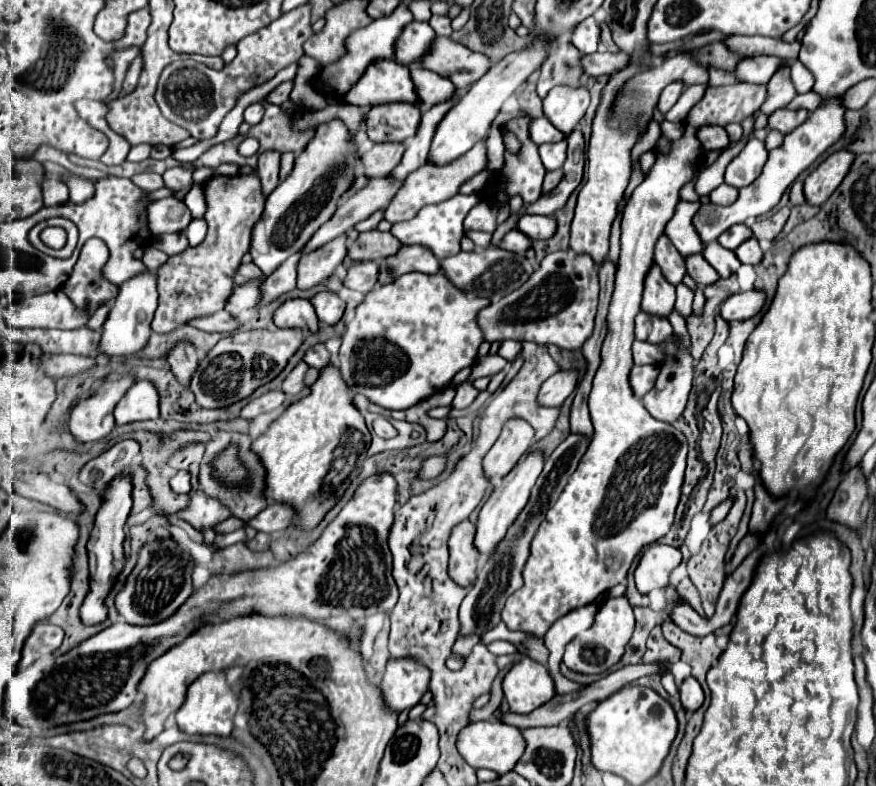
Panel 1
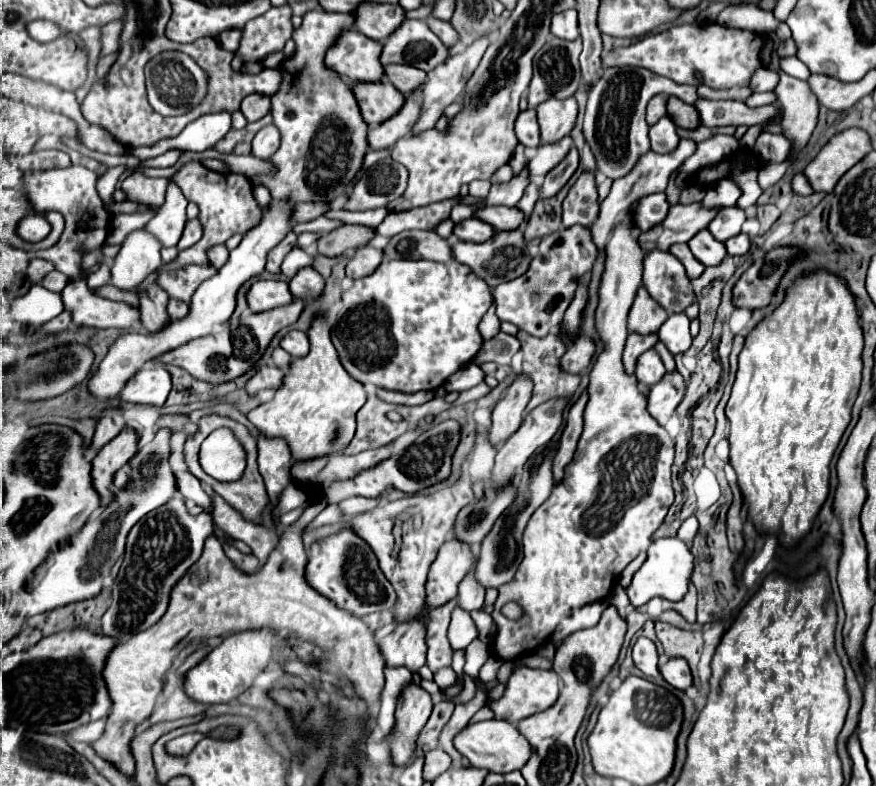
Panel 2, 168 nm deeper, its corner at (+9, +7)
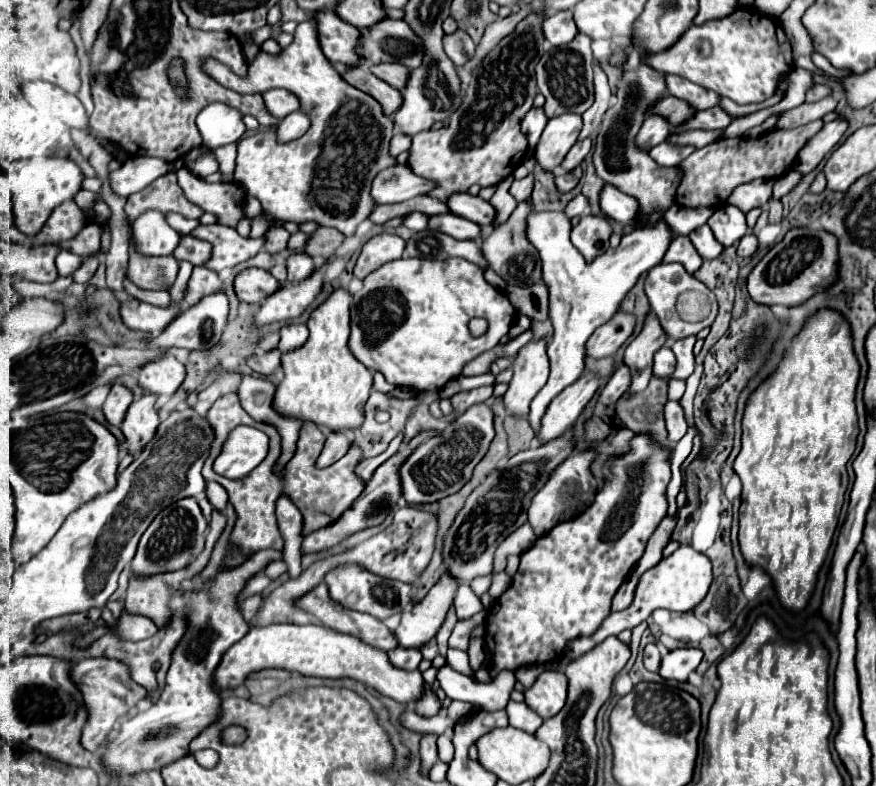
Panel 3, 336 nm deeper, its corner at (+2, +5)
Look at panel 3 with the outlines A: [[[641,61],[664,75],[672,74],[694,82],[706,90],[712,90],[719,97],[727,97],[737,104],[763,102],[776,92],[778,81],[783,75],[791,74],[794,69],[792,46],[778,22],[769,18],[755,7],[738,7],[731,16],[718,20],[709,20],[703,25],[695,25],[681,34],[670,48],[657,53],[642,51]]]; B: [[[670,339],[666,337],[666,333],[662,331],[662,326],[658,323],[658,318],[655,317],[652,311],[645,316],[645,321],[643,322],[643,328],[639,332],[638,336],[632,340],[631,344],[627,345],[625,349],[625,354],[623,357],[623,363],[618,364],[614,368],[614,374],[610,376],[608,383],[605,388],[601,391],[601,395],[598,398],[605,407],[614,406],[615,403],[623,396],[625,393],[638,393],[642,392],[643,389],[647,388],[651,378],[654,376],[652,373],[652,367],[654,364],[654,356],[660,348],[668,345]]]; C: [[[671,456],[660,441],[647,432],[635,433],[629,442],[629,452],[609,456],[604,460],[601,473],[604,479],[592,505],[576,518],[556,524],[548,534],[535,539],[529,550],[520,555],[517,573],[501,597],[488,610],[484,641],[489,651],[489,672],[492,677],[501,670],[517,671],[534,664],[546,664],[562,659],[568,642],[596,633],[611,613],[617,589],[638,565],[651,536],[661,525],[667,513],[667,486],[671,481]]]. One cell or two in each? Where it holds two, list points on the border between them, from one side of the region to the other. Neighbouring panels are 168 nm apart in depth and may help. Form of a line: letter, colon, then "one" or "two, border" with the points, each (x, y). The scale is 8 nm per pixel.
A: one
B: two, border (623, 363), (629, 368), (631, 373), (628, 391)
C: one

